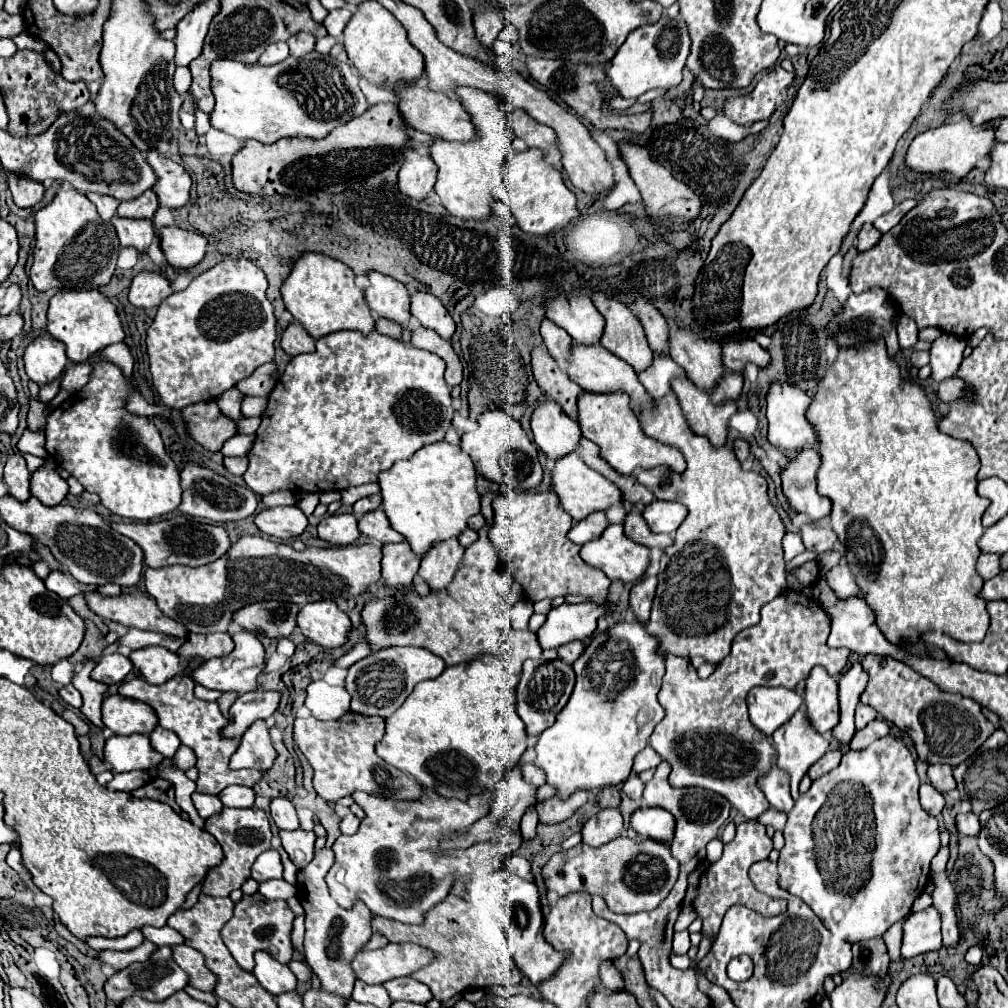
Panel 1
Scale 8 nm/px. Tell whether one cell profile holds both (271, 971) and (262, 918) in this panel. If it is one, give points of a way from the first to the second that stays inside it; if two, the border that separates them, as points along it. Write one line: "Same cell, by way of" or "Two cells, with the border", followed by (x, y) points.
Two cells, with the border (252, 972), (255, 967), (254, 955), (258, 951), (266, 951), (276, 961), (288, 964)

